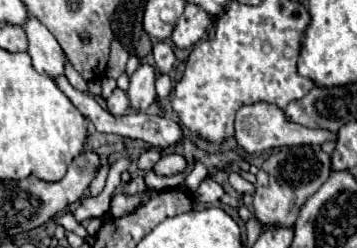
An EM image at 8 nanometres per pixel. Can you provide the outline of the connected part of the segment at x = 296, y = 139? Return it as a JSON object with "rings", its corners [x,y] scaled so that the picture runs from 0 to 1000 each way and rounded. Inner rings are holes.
{"rings":[[[720,407],[703,423],[681,423],[664,464],[658,464],[658,560],[664,577],[697,609],[697,617],[731,617],[748,601],[770,601],[770,593],[826,593],[826,585],[899,585],[910,569],[938,560],[933,536],[905,528],[905,520],[866,520],[849,512],[838,496],[821,496],[793,440],[782,440],[776,423],[742,415],[742,407]]]}

